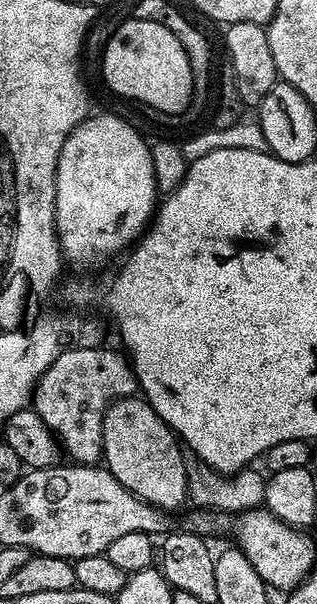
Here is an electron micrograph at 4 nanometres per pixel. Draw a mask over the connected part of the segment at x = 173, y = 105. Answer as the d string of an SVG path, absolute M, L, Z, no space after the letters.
M129 19L110 37L102 53L102 77L114 93L139 101L158 113L182 113L192 105L194 84L188 67L188 55L180 47L180 39L148 19Z

